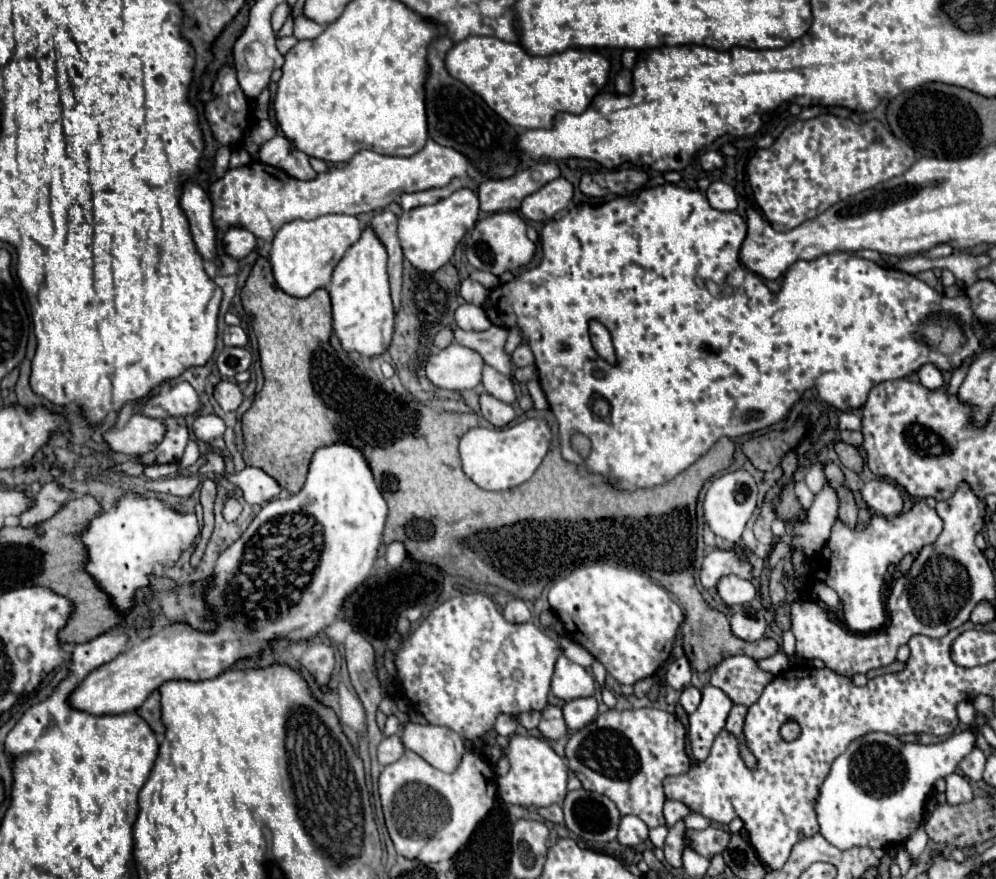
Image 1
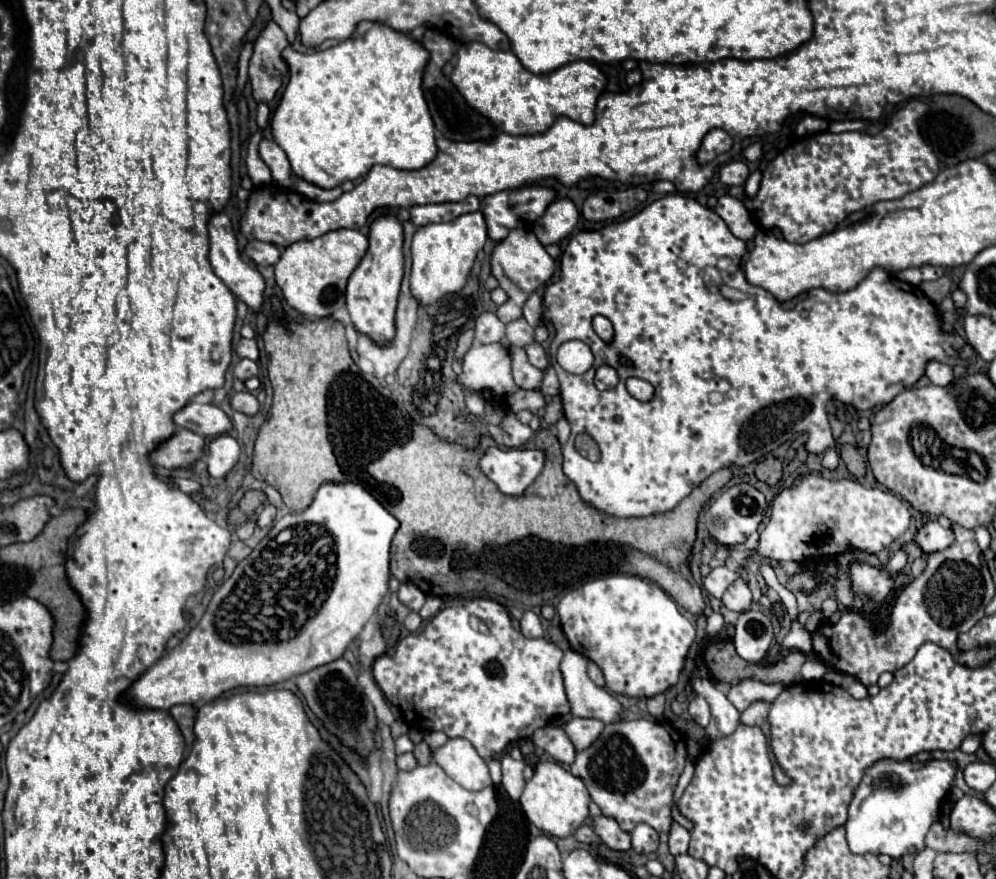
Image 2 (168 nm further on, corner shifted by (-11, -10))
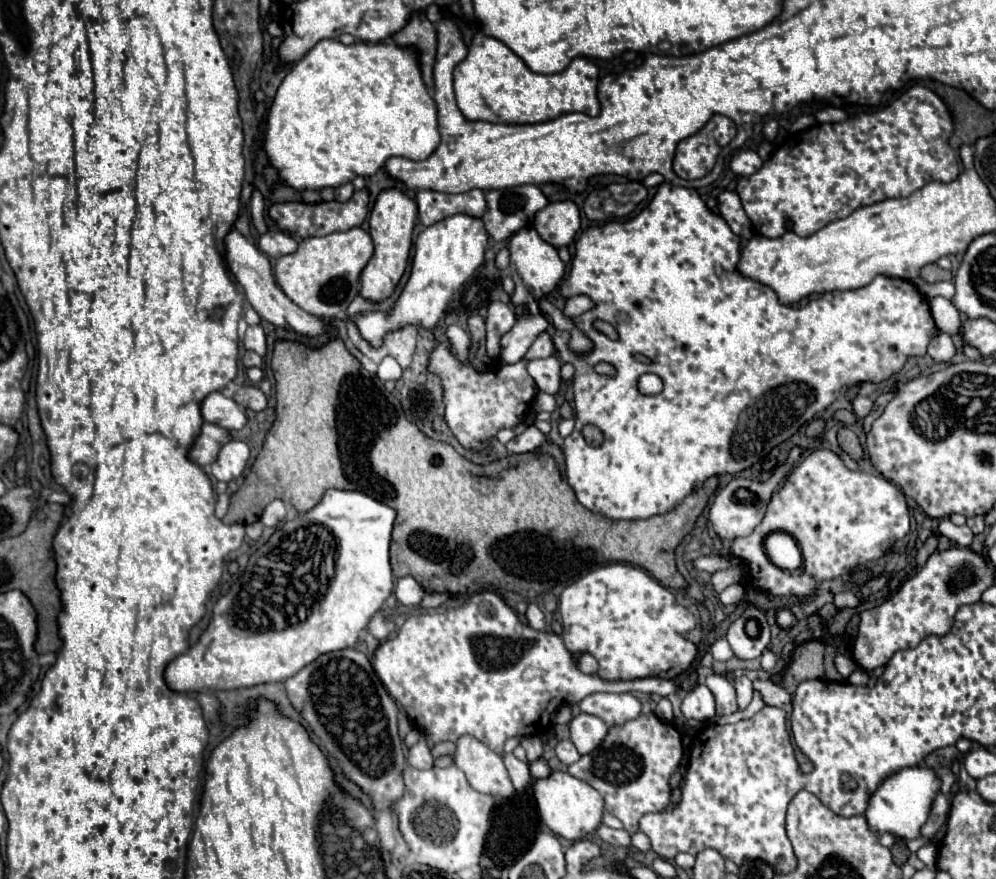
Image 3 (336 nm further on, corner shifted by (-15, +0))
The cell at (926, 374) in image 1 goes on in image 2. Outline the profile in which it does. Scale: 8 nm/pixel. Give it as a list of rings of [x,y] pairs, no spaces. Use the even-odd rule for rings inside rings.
[[[929,360],[925,376],[937,386],[947,386],[953,380],[953,368],[949,364],[943,364],[943,362],[937,362],[937,360]]]

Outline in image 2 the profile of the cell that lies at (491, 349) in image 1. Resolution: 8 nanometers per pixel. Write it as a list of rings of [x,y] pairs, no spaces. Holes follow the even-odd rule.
[[[511,348],[511,356],[513,356],[513,378],[515,378],[515,384],[519,388],[525,388],[525,390],[535,390],[541,386],[543,382],[543,370],[535,368],[529,364],[527,360],[527,354],[523,354],[523,350],[519,348]]]

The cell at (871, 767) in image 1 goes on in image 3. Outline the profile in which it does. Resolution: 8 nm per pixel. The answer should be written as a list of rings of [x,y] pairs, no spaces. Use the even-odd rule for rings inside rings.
[[[911,766],[901,768],[899,772],[893,772],[889,778],[885,778],[879,788],[869,796],[865,818],[877,836],[891,834],[899,840],[915,840],[921,836],[921,826],[927,822],[933,800],[937,796],[937,790],[941,790],[941,778],[937,772],[929,766]]]

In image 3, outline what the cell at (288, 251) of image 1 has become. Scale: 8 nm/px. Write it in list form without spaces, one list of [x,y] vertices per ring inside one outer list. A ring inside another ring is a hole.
[[[363,228],[331,232],[321,238],[305,238],[297,252],[275,262],[275,280],[301,310],[315,316],[341,316],[359,294],[359,274],[373,256],[373,240]]]

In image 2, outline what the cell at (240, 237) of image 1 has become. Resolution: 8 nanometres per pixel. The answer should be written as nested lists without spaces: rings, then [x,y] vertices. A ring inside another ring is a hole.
[[[251,240],[245,248],[245,254],[261,266],[273,266],[277,264],[277,260],[281,258],[281,250],[275,244],[269,242],[261,242],[261,240]]]

